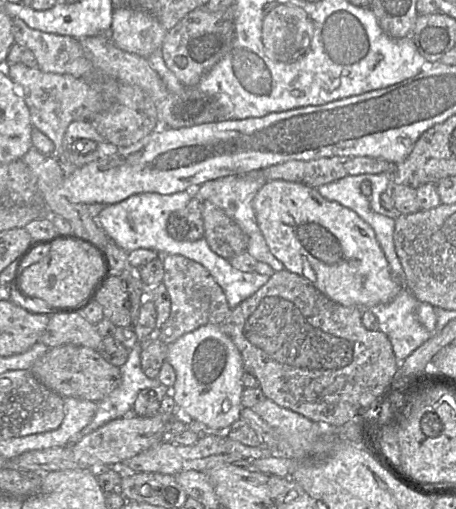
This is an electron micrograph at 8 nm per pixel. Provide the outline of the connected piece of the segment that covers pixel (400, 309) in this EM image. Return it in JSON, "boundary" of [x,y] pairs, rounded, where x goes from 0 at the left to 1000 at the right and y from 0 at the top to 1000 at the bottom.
{"boundary":[[[893,566],[879,570],[857,591],[814,601],[805,607],[829,629],[831,650],[840,652],[860,676],[877,725],[888,705],[947,658],[912,623],[921,593]]]}

